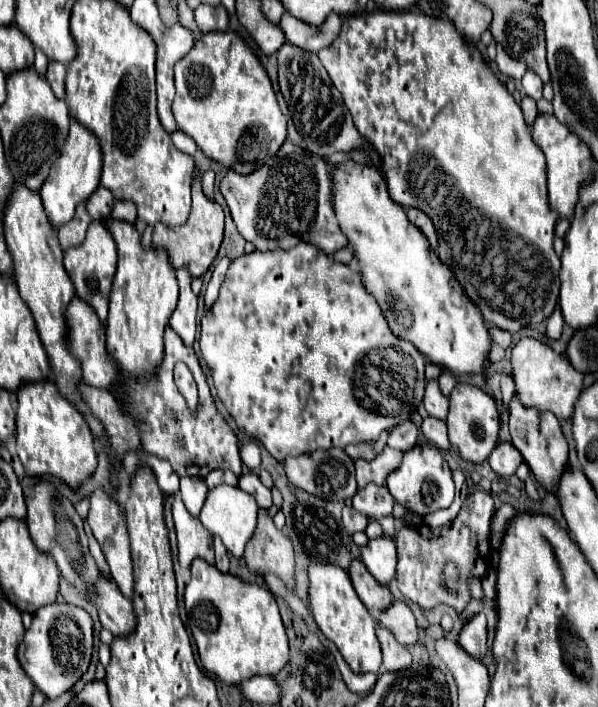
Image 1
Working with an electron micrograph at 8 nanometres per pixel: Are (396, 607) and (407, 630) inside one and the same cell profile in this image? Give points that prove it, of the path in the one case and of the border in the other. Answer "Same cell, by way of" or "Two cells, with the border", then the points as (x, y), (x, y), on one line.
Same cell, by way of (399, 621)

